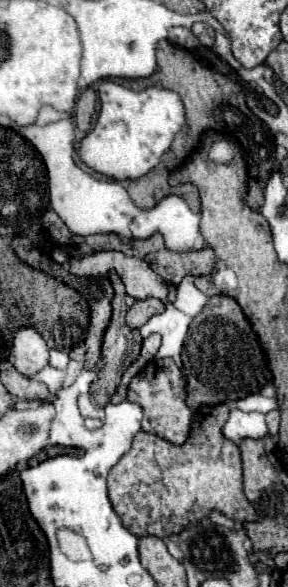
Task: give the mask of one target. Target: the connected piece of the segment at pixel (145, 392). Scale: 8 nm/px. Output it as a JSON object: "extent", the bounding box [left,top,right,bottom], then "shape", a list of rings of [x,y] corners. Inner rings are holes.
{"extent":[127,359,193,445],"shape":[[[173,359],[151,361],[147,365],[147,371],[143,371],[143,375],[137,375],[131,379],[127,401],[143,407],[143,431],[155,433],[157,437],[173,445],[183,445],[187,441],[193,411],[185,403],[185,397],[187,397],[185,387],[187,387],[187,381],[179,371],[179,367],[173,363]]]}

